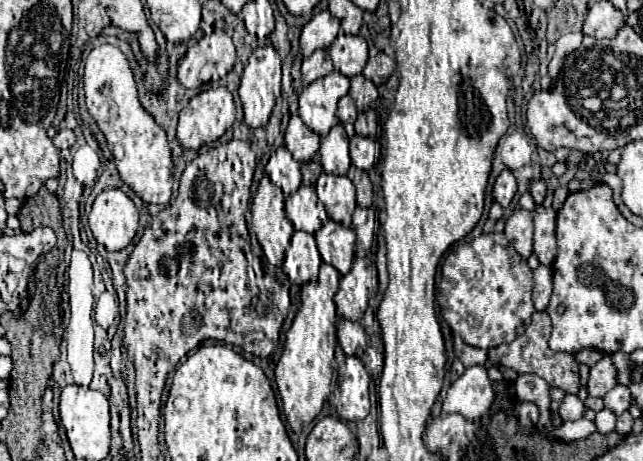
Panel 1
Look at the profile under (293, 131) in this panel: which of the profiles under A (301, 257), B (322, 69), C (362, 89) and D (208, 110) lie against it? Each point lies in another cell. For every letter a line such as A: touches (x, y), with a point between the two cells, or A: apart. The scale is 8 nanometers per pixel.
A: apart
B: apart
C: apart
D: apart

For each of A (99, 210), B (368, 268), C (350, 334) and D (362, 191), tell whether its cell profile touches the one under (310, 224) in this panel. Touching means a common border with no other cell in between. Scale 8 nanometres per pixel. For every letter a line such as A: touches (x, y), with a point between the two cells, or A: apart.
A: apart
B: apart
C: apart
D: apart

